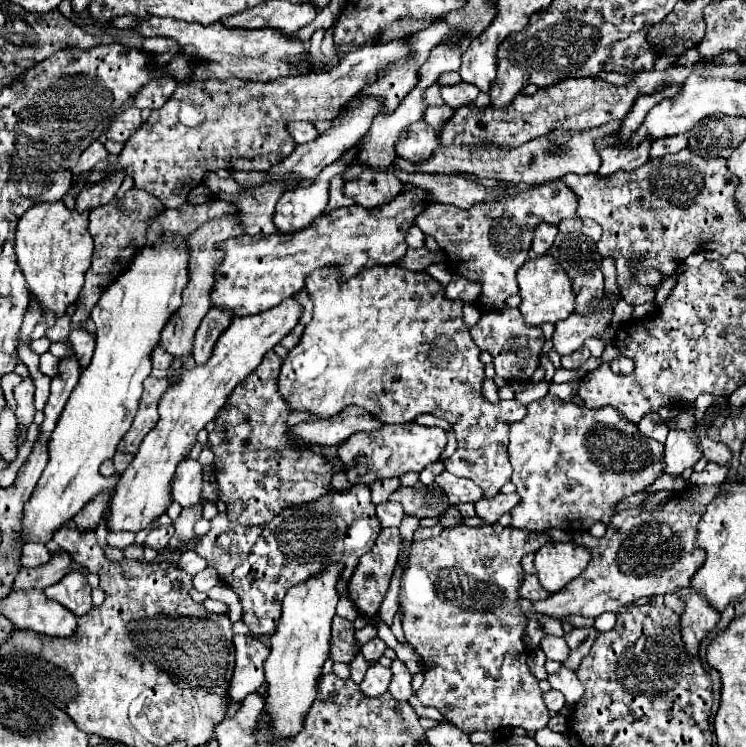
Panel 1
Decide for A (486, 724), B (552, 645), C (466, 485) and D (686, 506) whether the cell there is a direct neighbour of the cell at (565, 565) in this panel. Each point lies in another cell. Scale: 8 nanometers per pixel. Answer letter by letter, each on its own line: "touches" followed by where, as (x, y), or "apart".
A: touches (541, 545)
B: apart
C: apart
D: touches (582, 570)

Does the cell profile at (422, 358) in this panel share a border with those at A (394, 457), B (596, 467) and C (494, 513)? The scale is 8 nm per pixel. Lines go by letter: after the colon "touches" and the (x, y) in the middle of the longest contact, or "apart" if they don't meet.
A: touches (399, 423)
B: touches (509, 441)
C: touches (490, 497)

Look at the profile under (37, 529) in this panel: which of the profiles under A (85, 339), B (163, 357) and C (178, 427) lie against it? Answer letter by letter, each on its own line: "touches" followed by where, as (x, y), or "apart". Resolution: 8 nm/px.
A: touches (92, 352)
B: touches (151, 355)
C: touches (116, 483)

